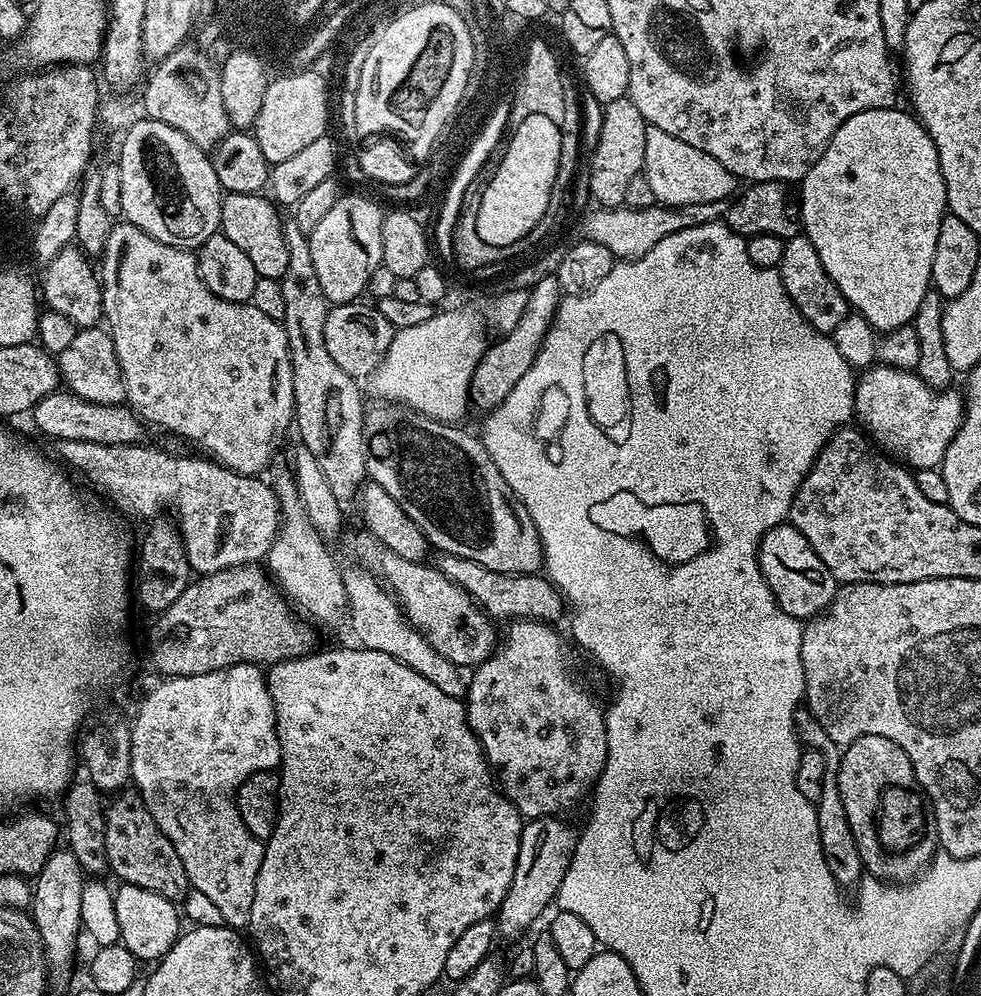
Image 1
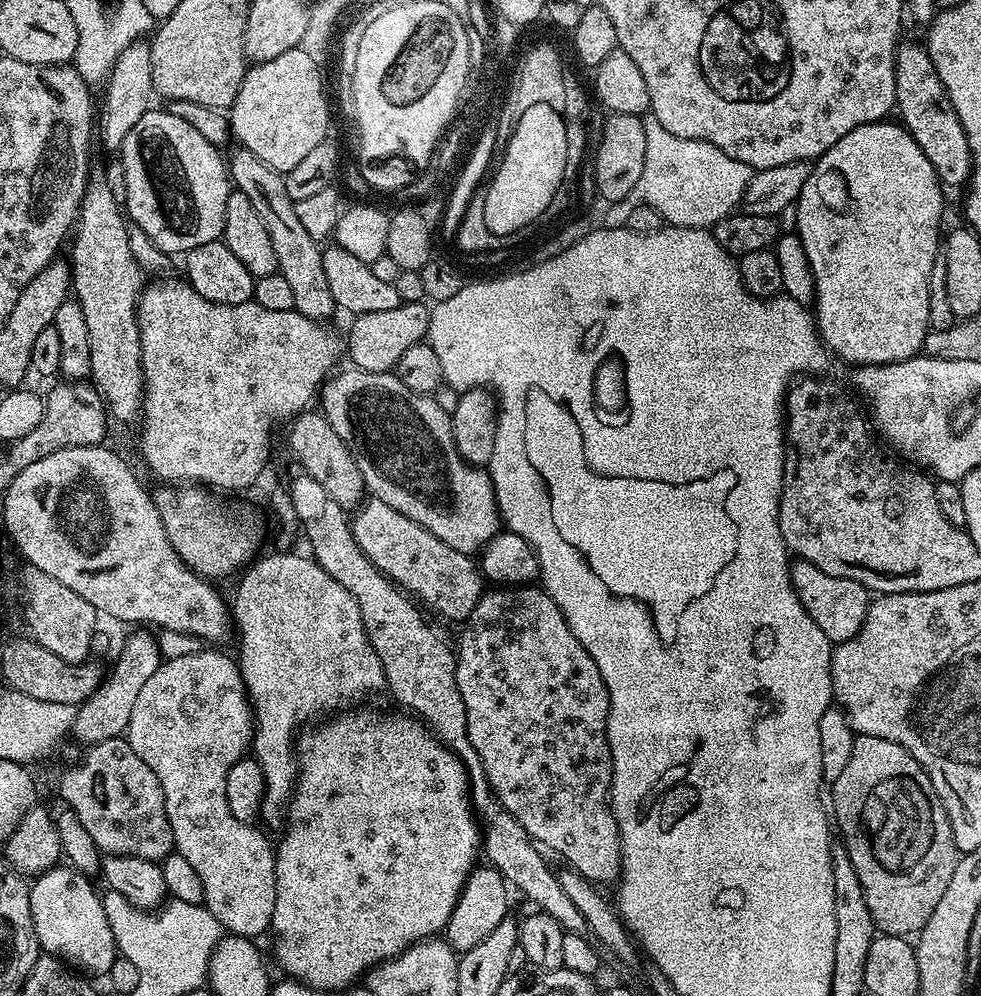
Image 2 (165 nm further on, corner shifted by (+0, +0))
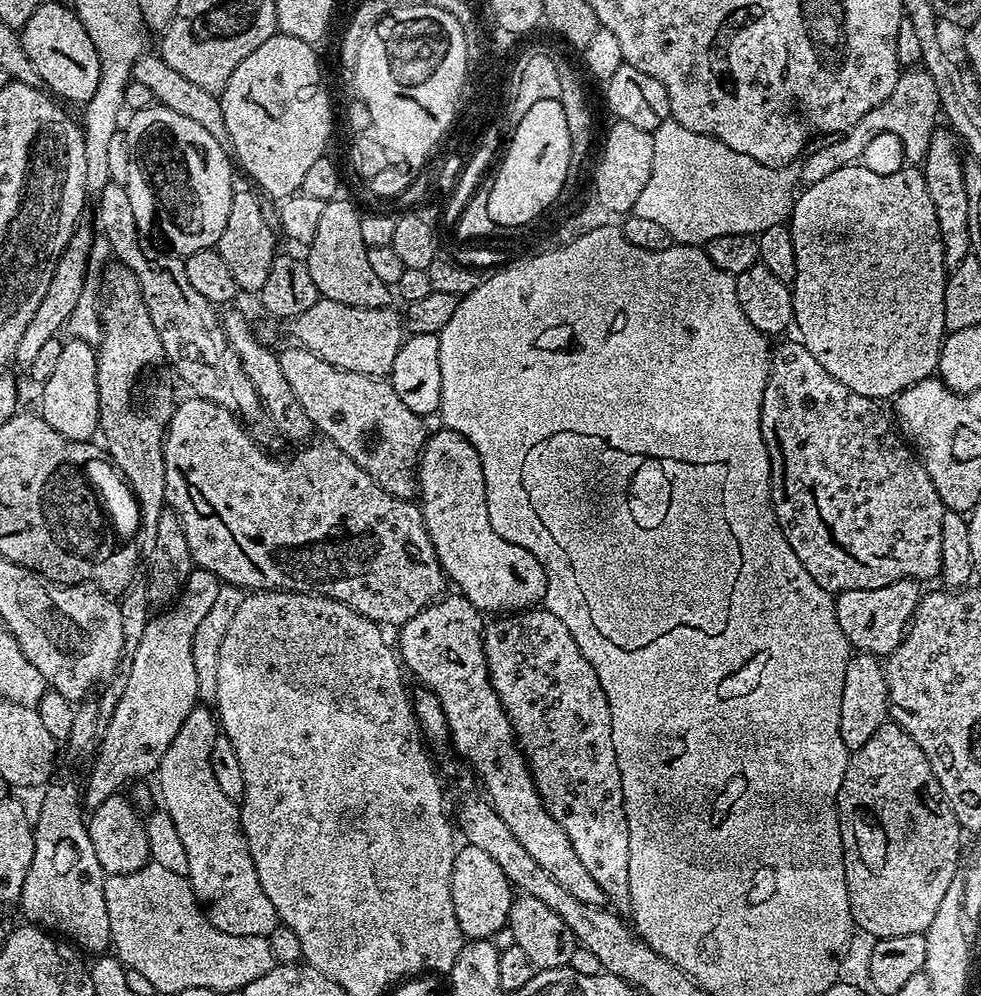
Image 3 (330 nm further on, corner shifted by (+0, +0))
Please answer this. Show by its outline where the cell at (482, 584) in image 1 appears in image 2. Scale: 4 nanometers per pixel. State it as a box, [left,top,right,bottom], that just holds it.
[351,498,486,622]

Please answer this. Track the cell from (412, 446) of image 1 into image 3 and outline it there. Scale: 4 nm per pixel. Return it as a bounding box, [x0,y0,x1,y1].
[279,347,430,500]

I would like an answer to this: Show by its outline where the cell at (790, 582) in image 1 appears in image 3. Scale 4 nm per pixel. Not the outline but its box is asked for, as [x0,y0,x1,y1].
[835,580,921,658]

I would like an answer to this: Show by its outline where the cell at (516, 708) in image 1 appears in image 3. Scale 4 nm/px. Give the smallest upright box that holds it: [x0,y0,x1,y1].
[484,606,632,909]

